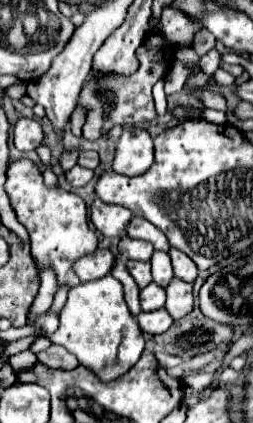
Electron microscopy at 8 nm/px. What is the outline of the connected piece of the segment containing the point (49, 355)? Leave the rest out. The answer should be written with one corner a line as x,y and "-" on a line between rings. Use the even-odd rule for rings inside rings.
53,344
51,348
39,352
37,360
47,364
49,368
63,368
63,370
71,370
79,364
79,360
71,352
67,352
63,346
57,346
57,344

